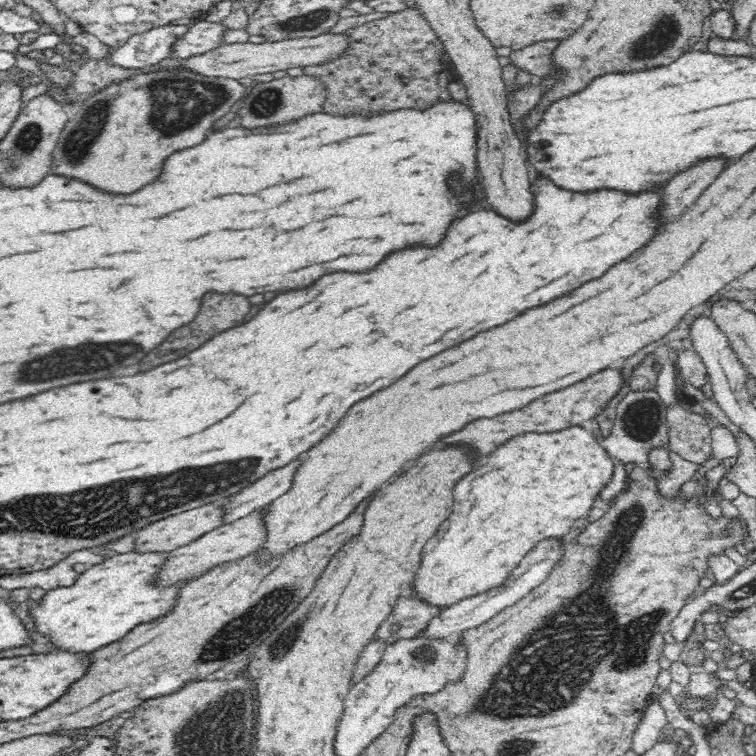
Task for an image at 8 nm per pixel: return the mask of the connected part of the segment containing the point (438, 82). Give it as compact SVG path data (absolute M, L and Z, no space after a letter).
M416 6L387 12L384 18L348 28L341 34L345 36L348 48L337 57L332 57L320 64L302 67L304 75L318 79L327 90L322 112L332 116L374 116L374 114L394 112L402 108L426 110L438 104L438 100L450 100L450 92L446 92L446 88L453 80L453 76L444 70L446 66L444 54L447 52L438 34Z

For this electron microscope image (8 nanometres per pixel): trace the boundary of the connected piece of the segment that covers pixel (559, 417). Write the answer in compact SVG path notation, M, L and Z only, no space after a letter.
M606 368L588 380L582 380L578 384L572 384L566 388L561 388L558 392L552 392L548 396L542 396L534 402L530 402L526 408L506 412L502 416L486 418L486 420L474 420L466 428L450 434L444 438L446 444L470 444L474 446L480 454L488 454L496 450L500 444L504 444L508 438L522 434L522 432L556 432L570 425L580 425L584 420L592 420L596 414L600 414L606 407L606 404L622 390L624 386L624 376L621 368Z

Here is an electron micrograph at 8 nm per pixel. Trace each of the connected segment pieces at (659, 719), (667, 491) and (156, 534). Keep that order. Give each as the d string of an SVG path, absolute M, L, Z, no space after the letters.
M653 697L652 699L655 700L655 703L644 709L644 714L638 721L636 730L631 738L631 748L638 755L650 750L656 744L656 738L658 738L660 730L668 724L664 711L658 705L656 699Z
M674 451L669 452L669 460L672 461L672 465L667 471L658 475L655 480L655 491L666 501L679 496L680 486L684 482L692 480L699 468L697 464L692 464L689 460L683 459Z
M206 504L206 506L164 517L156 523L146 524L133 534L134 546L131 552L137 552L138 554L146 554L146 552L169 553L222 526L221 515L222 509L220 509L220 506Z

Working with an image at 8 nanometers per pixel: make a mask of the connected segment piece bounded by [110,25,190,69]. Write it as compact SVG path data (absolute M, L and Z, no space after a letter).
M162 26L131 36L127 42L115 48L110 63L126 69L141 69L172 57L170 48L177 36L188 32L188 26Z

